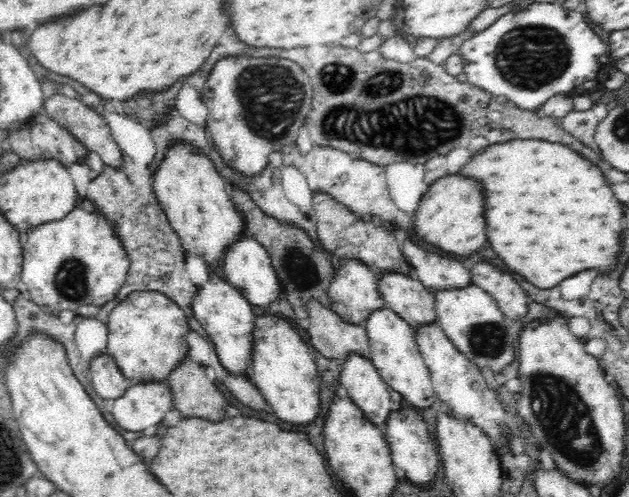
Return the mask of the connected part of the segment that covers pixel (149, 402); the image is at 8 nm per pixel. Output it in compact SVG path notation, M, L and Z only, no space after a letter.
M166 379L141 380L134 382L110 406L120 430L144 431L164 420L174 403L174 392Z

